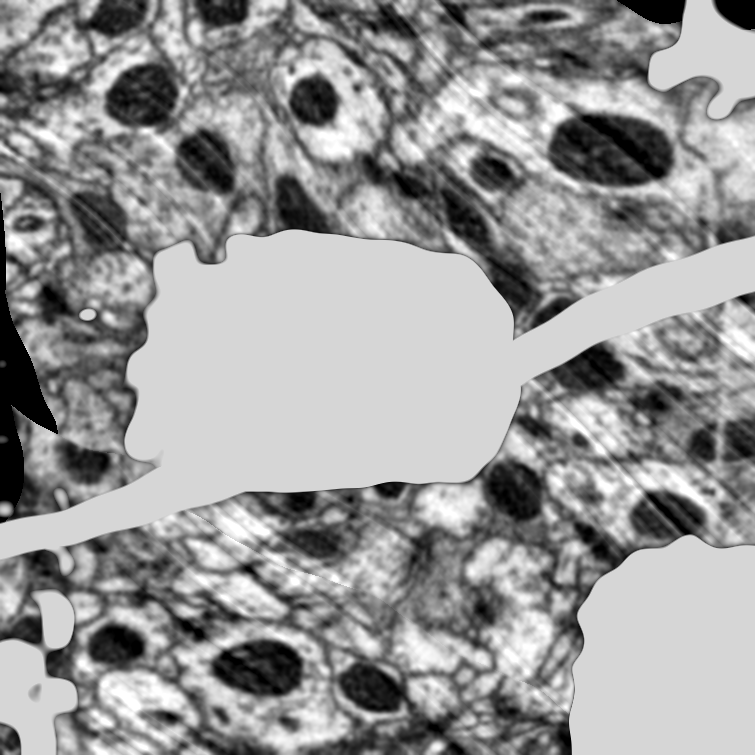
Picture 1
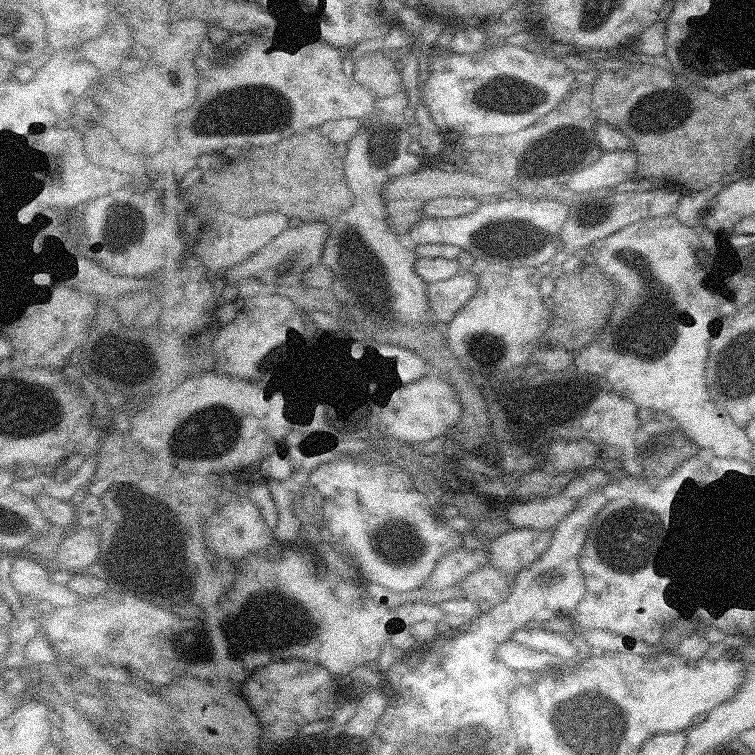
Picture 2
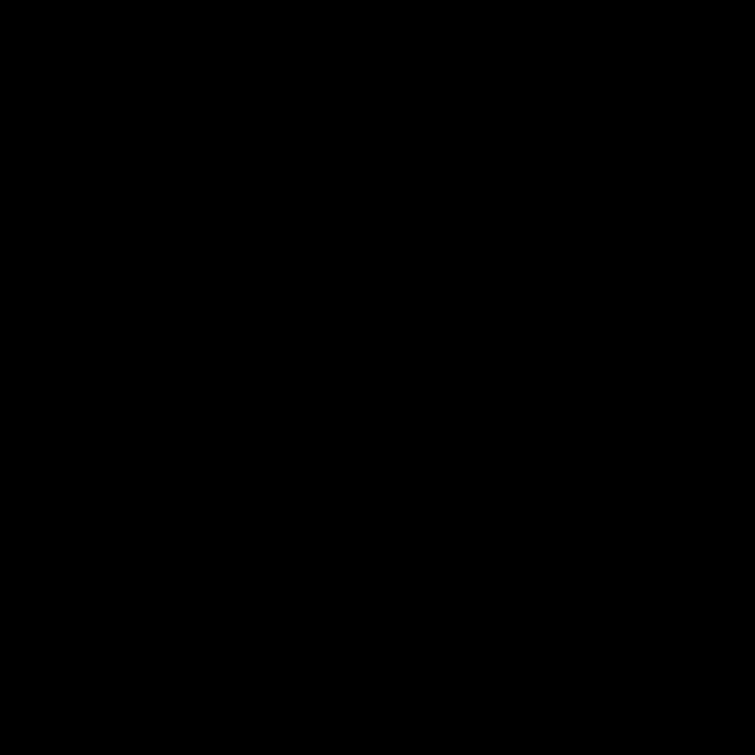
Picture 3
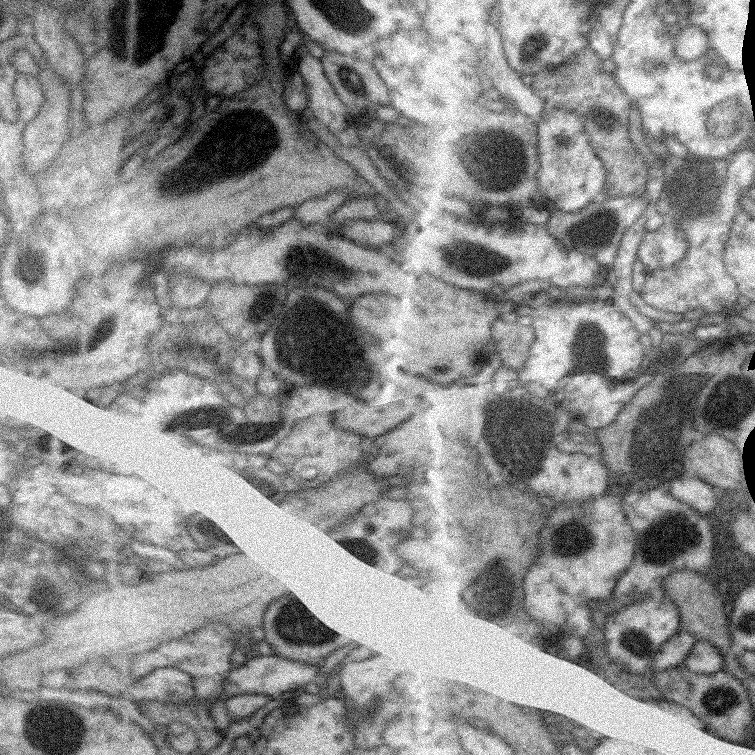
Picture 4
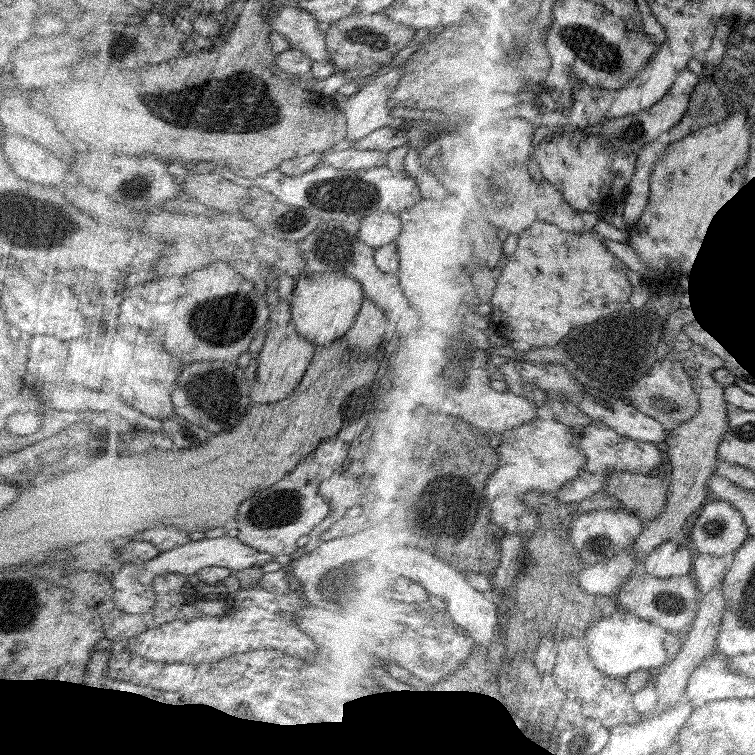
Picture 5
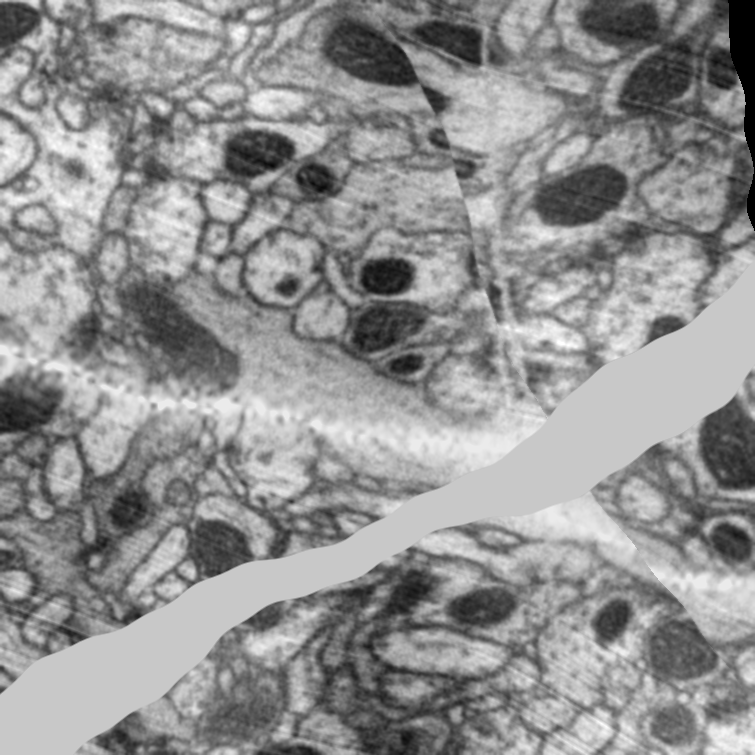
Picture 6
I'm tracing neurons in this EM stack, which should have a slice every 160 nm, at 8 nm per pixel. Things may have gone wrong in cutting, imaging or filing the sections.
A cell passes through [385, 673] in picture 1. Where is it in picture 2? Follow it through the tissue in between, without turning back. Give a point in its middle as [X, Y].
[456, 682]

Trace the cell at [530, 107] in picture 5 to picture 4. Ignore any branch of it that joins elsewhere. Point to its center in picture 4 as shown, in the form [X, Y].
[676, 98]

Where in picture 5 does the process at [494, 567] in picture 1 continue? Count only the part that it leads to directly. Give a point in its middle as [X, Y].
[273, 521]

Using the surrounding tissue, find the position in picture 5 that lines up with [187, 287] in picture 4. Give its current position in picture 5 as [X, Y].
[215, 194]

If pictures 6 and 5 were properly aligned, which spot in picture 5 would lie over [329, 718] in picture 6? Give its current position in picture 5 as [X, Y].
[292, 695]

